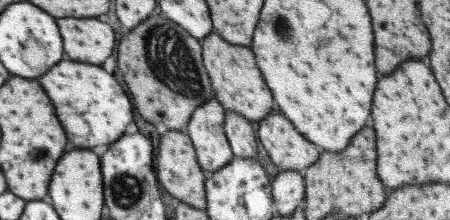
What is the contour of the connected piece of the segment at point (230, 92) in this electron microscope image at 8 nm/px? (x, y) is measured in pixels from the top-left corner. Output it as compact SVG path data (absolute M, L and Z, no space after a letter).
M210 31L199 41L201 63L207 72L213 97L218 100L223 111L236 112L249 122L261 121L276 106L268 87L262 79L255 58L249 46L237 46L225 42L215 31Z

